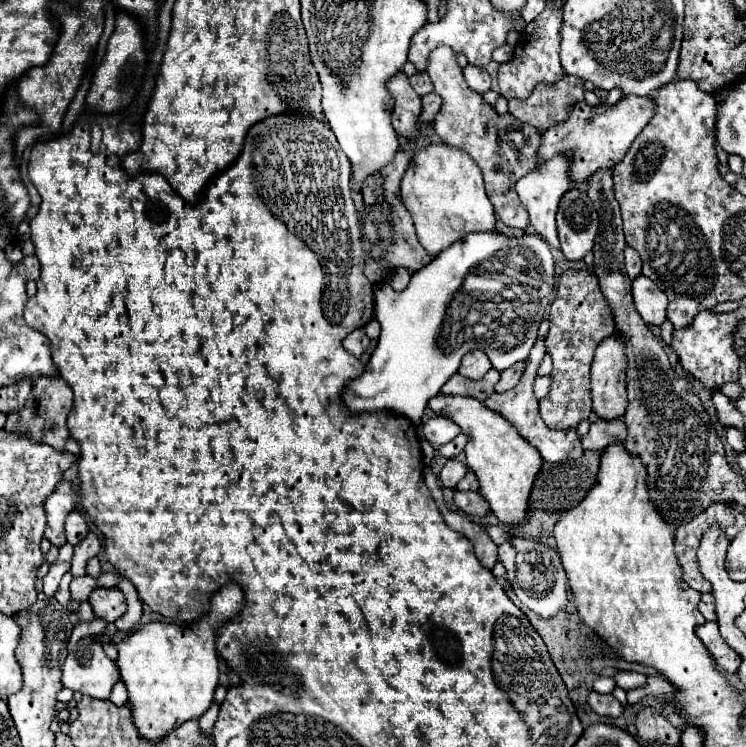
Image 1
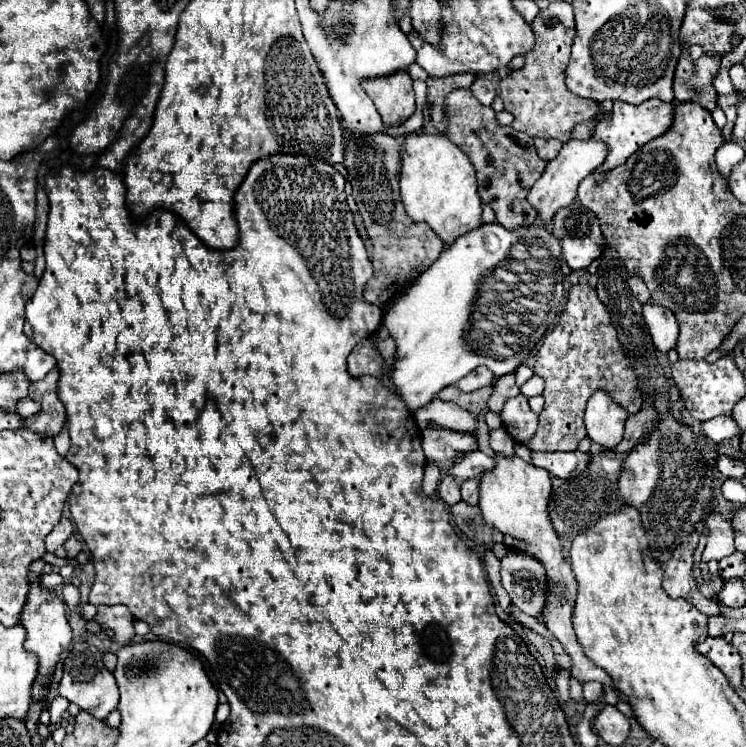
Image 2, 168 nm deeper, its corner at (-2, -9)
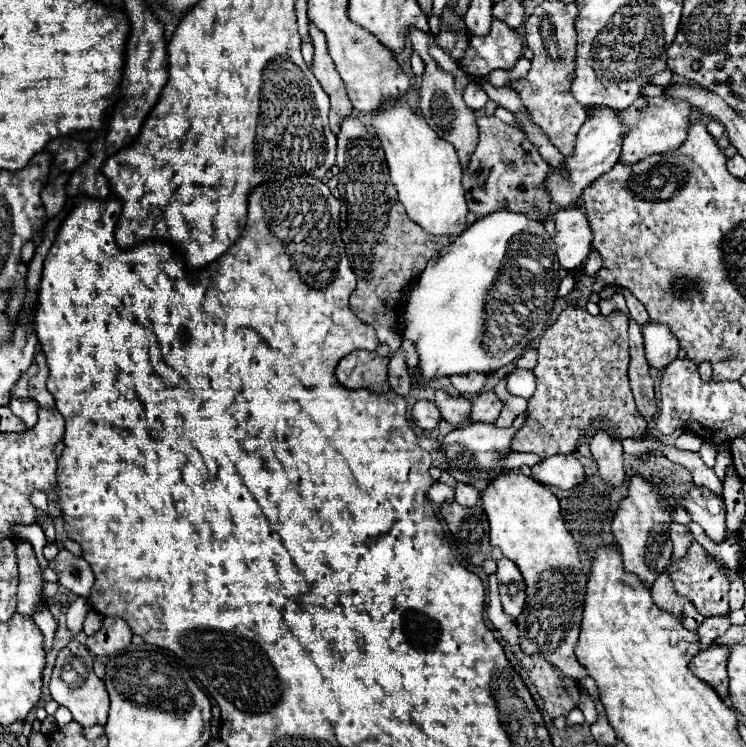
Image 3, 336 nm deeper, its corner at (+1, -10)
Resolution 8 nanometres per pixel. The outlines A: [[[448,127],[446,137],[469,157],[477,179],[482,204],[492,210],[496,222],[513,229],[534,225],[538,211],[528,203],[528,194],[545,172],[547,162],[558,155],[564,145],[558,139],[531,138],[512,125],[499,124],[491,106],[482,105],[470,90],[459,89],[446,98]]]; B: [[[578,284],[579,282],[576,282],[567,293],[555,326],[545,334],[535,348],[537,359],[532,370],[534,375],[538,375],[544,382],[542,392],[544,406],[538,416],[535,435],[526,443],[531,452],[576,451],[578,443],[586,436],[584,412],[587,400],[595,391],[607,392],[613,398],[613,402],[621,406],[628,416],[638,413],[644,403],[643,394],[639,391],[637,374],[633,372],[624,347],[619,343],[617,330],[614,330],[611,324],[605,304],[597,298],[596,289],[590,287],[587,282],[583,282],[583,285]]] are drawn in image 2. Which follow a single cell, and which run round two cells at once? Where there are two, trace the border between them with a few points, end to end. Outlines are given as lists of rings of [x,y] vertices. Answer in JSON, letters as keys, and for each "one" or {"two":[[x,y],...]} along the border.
{"A":{"two":[[534,138],[534,149],[546,162]]},"B":"one"}

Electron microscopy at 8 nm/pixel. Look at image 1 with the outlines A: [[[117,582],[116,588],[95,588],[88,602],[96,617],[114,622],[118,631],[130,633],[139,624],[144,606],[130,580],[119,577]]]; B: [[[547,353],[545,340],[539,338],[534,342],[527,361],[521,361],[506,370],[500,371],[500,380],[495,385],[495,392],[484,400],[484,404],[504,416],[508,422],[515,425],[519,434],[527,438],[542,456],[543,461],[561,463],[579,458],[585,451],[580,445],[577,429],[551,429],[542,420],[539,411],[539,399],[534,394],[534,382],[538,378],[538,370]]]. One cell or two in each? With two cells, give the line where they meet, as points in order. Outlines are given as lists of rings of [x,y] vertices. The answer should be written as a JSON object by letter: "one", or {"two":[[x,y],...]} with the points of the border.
{"A":{"two":[[118,586],[118,589],[124,596],[126,609],[113,621]]},"B":{"two":[[526,361],[517,383],[505,391],[495,392]]}}

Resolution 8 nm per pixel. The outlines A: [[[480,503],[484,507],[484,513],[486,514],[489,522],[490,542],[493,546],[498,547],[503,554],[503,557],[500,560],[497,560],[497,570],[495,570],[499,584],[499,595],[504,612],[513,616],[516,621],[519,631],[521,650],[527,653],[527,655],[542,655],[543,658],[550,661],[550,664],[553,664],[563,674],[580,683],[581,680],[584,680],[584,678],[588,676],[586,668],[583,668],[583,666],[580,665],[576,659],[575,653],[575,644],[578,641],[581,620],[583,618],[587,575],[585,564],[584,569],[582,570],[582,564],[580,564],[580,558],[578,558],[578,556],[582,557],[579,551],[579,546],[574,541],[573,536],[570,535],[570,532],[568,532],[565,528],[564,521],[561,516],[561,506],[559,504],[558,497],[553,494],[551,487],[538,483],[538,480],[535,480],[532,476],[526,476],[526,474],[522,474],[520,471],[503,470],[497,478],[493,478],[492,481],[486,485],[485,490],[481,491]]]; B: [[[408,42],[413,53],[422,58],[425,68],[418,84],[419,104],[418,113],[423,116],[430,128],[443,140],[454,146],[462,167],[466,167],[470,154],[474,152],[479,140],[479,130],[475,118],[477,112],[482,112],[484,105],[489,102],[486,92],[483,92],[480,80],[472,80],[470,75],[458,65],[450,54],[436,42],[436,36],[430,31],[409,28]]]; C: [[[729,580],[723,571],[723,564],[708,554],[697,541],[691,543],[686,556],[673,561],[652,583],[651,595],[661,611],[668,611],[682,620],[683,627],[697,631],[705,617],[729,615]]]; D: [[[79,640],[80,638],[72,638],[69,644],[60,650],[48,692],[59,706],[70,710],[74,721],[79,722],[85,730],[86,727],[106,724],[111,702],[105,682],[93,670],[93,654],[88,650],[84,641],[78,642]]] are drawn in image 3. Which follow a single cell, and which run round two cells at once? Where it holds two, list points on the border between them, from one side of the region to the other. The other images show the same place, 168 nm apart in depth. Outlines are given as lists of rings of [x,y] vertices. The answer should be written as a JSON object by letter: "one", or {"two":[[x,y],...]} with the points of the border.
{"A":{"two":[[503,557],[510,559],[517,566],[525,581],[525,602],[515,619]]},"B":{"two":[[471,79],[463,88],[462,97],[463,101],[476,112]]},"C":{"two":[[667,568],[674,589],[680,595],[683,595],[704,617]]},"D":"one"}

